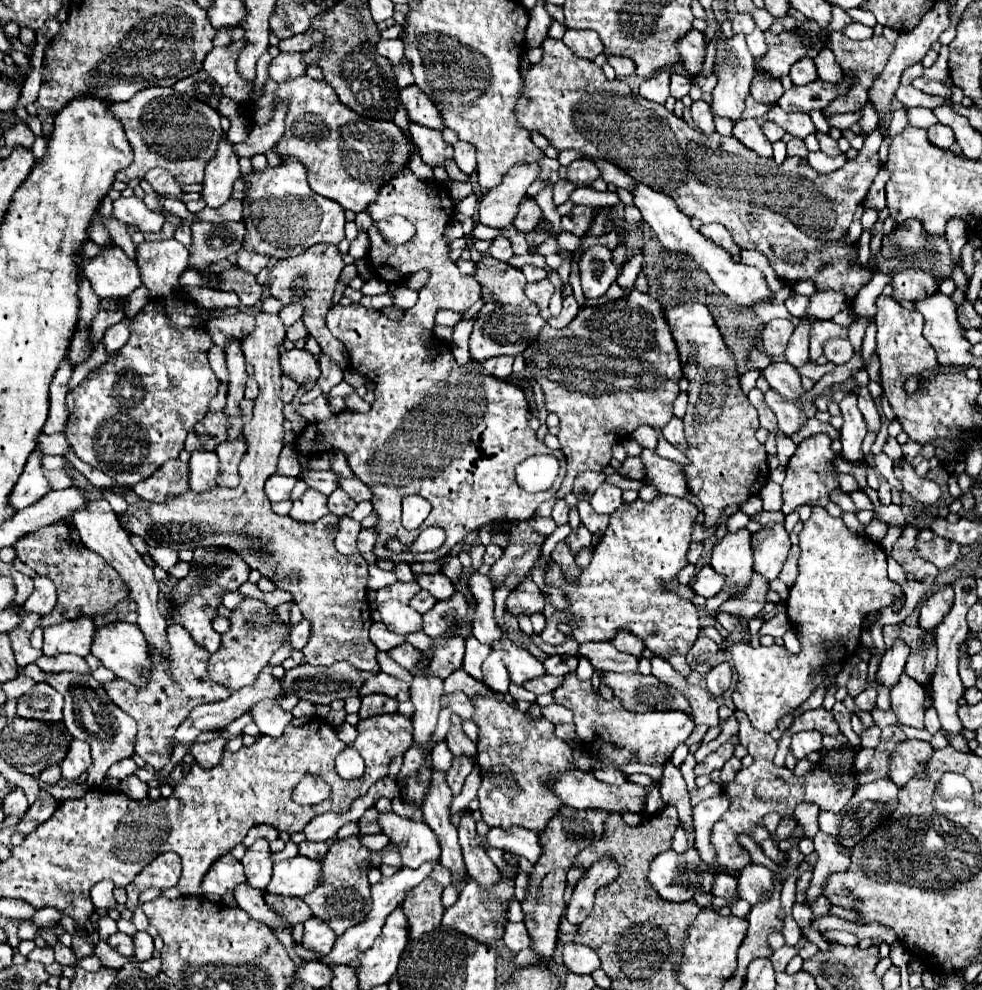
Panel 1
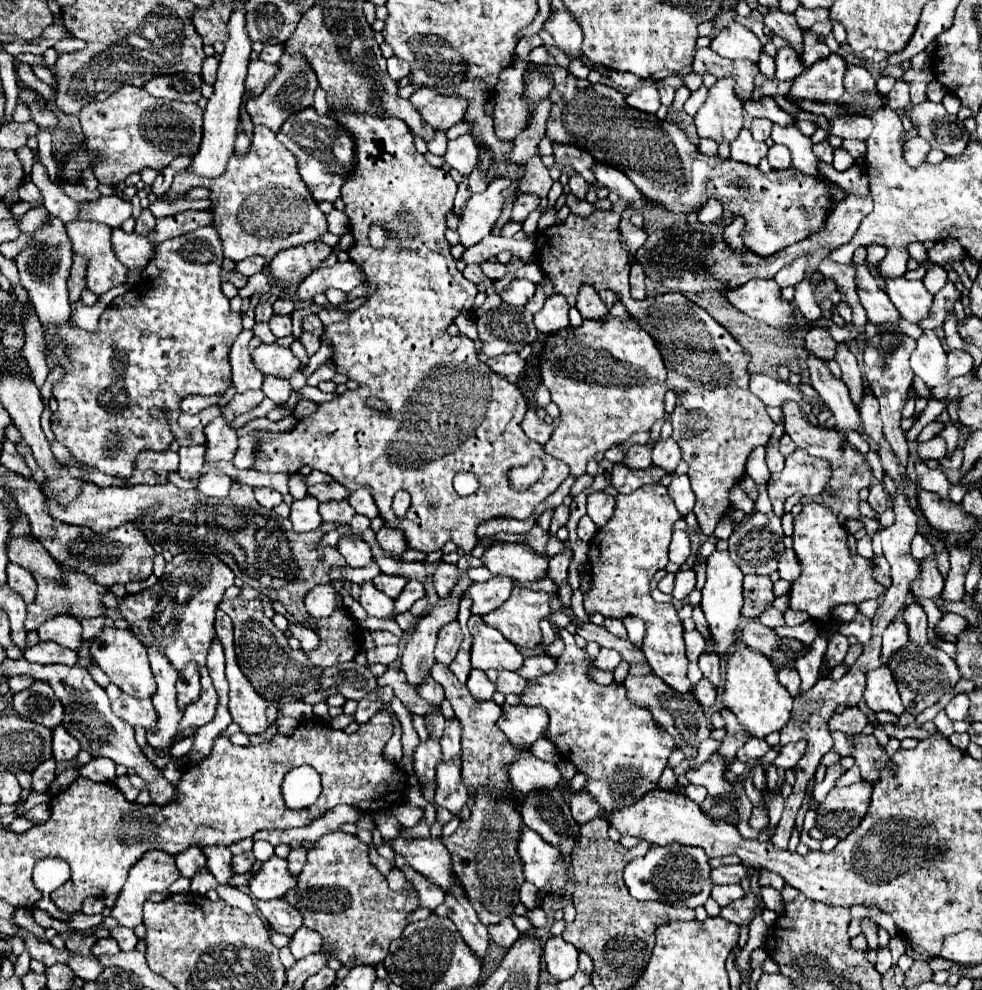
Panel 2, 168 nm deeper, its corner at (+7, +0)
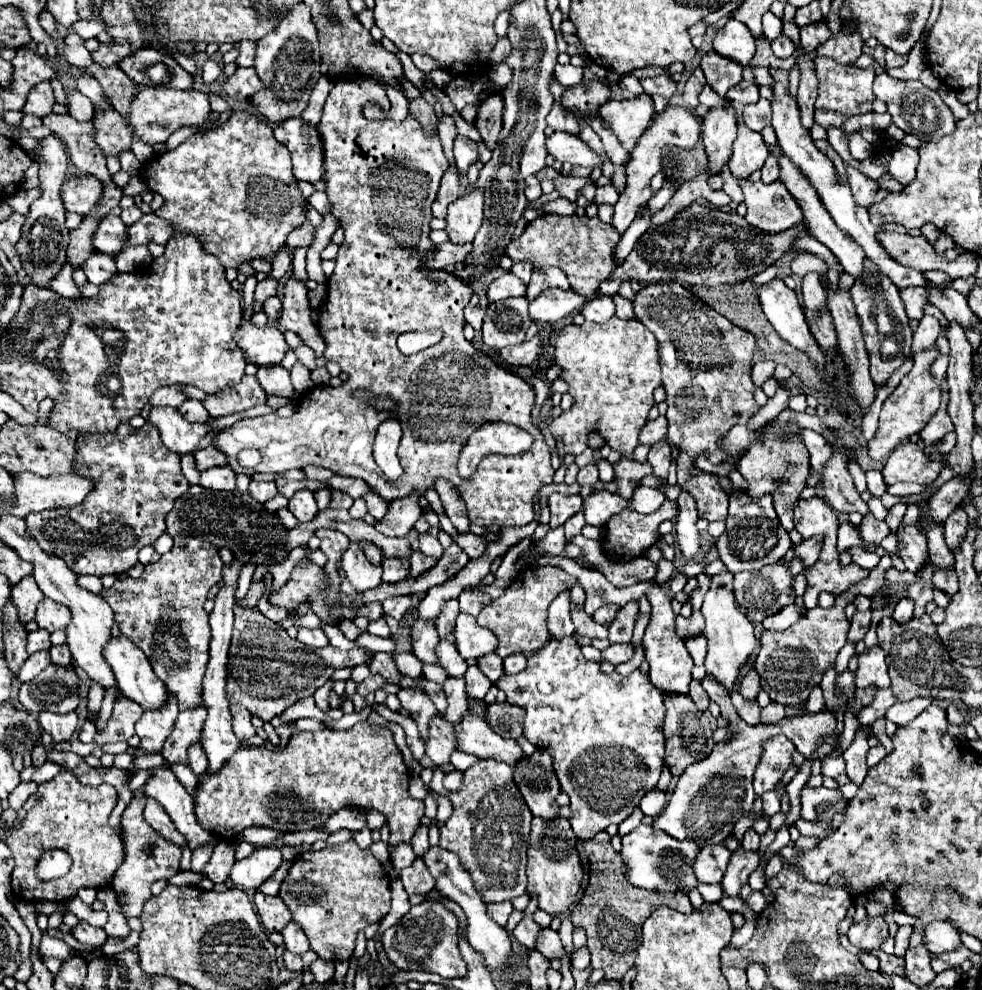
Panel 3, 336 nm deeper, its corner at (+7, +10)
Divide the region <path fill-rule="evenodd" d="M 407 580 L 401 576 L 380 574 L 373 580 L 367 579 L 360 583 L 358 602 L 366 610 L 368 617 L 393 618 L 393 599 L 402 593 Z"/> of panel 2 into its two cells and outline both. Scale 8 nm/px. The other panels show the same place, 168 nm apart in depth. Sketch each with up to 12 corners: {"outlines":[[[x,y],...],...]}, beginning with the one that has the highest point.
{"outlines":[[[386,574],[375,576],[374,585],[390,599],[402,593],[407,580]],[[373,580],[360,583],[357,601],[368,617],[393,618],[393,599]]]}

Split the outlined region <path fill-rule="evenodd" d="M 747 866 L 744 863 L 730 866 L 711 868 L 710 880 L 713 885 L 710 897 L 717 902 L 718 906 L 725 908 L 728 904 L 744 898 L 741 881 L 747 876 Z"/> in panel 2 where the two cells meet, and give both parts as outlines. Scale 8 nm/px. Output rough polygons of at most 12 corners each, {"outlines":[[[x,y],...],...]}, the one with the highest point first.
{"outlines":[[[744,863],[711,868],[711,885],[741,884]],[[741,884],[713,886],[710,897],[718,906],[746,896]]]}

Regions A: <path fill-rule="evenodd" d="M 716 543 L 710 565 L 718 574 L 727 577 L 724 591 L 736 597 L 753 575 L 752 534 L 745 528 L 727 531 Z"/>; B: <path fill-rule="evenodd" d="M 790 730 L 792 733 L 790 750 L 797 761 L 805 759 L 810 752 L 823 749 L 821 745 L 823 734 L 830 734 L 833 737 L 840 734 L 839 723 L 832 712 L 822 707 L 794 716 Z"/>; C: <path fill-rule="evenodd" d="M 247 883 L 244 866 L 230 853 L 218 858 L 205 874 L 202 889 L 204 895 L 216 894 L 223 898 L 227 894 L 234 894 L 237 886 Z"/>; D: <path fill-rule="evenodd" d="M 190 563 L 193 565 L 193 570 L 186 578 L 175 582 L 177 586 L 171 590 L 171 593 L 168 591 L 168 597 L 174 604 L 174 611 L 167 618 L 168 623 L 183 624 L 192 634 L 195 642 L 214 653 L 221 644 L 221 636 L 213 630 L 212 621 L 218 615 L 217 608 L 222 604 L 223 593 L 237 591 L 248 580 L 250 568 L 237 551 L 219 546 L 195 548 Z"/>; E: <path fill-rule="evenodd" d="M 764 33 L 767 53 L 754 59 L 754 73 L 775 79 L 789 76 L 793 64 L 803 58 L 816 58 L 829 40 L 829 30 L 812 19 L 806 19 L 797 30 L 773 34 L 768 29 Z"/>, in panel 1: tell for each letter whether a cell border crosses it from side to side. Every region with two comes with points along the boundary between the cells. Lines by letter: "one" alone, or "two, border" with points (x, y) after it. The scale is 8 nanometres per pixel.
A: one
B: two, border (792, 734), (803, 729), (816, 729), (821, 735)
C: one
D: one
E: one

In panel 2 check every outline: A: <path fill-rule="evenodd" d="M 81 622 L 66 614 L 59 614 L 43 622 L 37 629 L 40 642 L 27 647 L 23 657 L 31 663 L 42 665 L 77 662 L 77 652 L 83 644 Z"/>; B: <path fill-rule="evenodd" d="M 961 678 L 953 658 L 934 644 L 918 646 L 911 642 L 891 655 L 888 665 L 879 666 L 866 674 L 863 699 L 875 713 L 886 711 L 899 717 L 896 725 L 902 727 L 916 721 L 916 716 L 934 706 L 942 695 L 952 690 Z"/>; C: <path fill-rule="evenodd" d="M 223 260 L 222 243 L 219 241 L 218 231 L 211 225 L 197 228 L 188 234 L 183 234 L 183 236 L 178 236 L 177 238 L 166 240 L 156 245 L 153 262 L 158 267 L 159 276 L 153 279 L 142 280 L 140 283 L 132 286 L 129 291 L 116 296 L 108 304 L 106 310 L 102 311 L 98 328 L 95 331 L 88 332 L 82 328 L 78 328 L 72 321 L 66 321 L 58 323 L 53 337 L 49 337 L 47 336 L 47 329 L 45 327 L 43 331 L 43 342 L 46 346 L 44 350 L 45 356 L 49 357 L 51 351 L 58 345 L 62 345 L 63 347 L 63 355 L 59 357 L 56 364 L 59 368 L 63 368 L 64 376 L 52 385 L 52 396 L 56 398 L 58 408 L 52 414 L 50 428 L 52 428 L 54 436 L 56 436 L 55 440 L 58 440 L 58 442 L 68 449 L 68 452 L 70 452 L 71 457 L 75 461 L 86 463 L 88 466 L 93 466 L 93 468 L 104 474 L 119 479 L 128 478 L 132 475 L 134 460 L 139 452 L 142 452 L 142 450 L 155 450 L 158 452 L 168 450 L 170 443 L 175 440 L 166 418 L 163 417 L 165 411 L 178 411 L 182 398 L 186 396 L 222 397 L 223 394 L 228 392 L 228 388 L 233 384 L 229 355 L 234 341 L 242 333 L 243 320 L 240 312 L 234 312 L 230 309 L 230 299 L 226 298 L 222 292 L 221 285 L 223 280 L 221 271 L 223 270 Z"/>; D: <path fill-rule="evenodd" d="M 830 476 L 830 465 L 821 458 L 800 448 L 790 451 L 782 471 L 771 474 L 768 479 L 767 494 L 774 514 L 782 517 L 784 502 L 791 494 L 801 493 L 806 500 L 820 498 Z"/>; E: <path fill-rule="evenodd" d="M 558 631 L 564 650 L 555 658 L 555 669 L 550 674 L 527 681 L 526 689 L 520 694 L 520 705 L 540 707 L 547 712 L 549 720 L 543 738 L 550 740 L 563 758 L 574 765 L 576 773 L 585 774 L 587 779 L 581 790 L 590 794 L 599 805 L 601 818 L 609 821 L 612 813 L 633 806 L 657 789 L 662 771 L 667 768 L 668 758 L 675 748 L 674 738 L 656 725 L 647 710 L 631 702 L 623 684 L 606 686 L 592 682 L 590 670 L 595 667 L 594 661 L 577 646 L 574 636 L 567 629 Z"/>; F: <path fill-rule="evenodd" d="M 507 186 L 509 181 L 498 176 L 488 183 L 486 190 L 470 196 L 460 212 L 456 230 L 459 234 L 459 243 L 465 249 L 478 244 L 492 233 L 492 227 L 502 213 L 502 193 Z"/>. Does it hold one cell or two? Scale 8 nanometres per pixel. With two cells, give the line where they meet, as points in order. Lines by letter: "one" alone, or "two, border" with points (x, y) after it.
A: two, border (40, 641), (55, 641), (75, 651)
B: two, border (887, 665), (903, 705), (899, 716)
C: one
D: one
E: one
F: one

